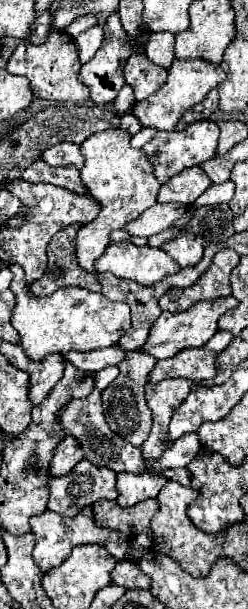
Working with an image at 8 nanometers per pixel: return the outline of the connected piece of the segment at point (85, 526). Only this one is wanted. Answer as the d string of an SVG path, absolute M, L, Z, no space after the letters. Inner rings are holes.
M84 507L84 511L80 511L76 517L62 517L62 515L54 515L52 511L46 511L42 515L32 517L32 531L36 535L36 545L42 545L42 553L40 557L44 559L36 559L36 563L44 569L50 571L52 567L58 567L60 563L64 563L64 559L68 559L72 547L80 545L80 543L104 543L106 551L116 557L116 559L124 559L124 553L130 545L128 537L120 531L112 531L112 529L104 529L98 527L94 523L94 515L92 515L92 507ZM58 517L58 519L56 519Z

